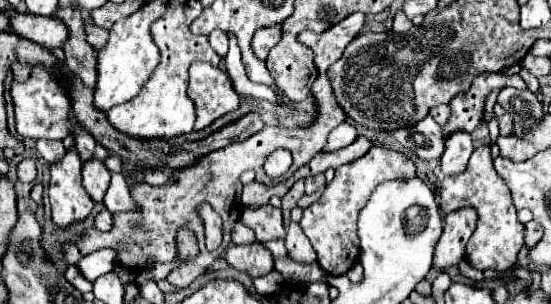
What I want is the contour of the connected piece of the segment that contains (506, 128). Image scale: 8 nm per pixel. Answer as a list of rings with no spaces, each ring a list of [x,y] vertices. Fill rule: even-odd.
[[[495,104],[495,114],[497,114],[497,122],[499,122],[499,128],[501,128],[501,134],[509,136],[513,132],[513,120],[511,120],[511,116],[499,104]]]

